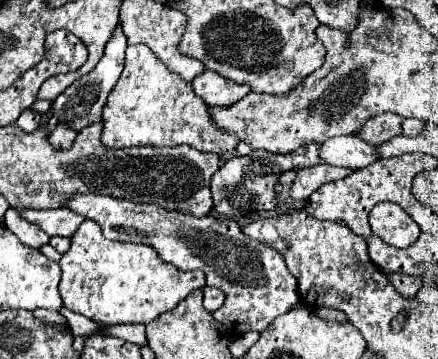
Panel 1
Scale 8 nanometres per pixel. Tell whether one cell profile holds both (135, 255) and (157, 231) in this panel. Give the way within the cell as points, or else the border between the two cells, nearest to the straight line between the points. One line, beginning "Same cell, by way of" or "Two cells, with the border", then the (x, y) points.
Two cells, with the border (103, 233), (111, 241), (151, 246), (156, 249), (158, 256), (164, 262), (178, 268)

